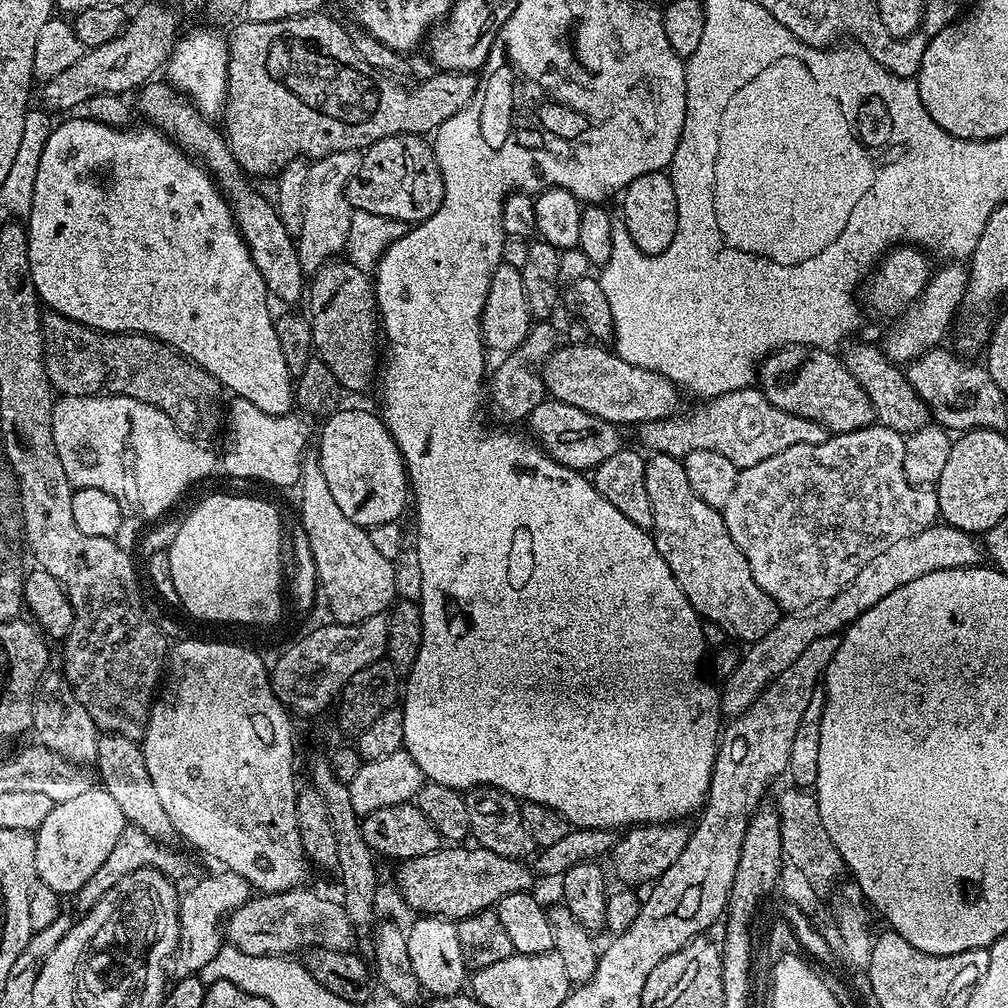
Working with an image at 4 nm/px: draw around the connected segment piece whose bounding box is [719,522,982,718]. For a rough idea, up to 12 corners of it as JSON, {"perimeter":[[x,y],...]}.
{"perimeter":[[932,524],[854,574],[833,600],[785,615],[723,681],[740,716],[814,638],[934,570],[977,567],[973,533]]}

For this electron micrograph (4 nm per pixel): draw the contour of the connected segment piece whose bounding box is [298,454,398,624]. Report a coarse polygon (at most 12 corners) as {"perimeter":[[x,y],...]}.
{"perimeter":[[300,462],[300,518],[337,624],[387,613],[396,567]]}

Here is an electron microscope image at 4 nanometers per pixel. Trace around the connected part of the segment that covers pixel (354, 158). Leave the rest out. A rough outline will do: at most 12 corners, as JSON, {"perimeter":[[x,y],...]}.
{"perimeter":[[360,152],[308,165],[298,237],[305,273],[345,251],[344,191]]}

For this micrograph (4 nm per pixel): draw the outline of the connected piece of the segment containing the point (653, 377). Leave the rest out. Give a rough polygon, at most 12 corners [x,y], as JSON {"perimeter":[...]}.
{"perimeter":[[596,342],[557,347],[547,395],[606,422],[677,415],[681,389]]}

